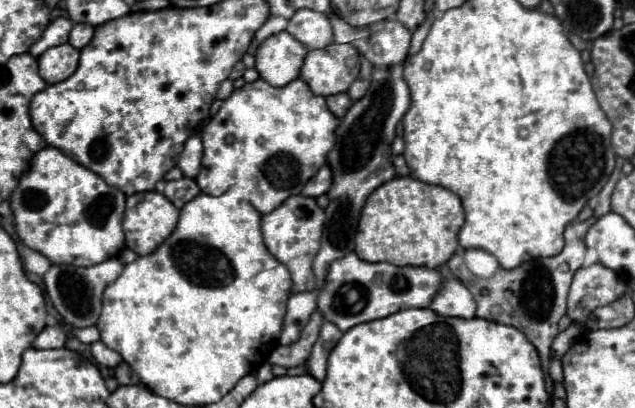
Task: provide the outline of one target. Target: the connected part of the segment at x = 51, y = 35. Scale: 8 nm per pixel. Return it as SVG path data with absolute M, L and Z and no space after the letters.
M59 16L55 18L47 28L45 32L41 34L41 38L29 48L29 54L31 56L41 56L45 50L53 48L53 46L59 46L59 44L65 44L69 40L69 32L73 28L73 22L65 16Z

